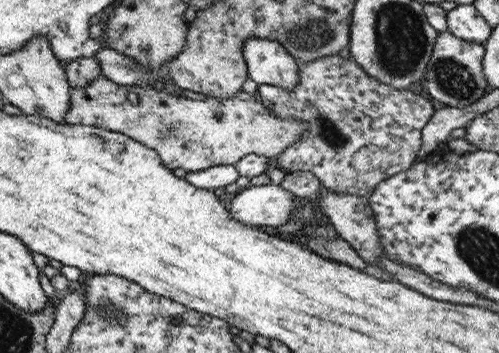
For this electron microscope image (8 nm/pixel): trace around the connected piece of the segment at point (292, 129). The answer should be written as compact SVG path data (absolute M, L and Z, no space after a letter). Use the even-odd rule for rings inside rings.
M103 74L83 88L71 87L70 104L64 123L101 127L127 135L158 152L172 172L175 169L195 172L216 165L234 165L249 154L273 160L308 131L306 122L278 116L256 94L241 91L232 98L204 96L203 99L190 99L145 85L122 86ZM130 91L137 93L137 105L129 102Z

